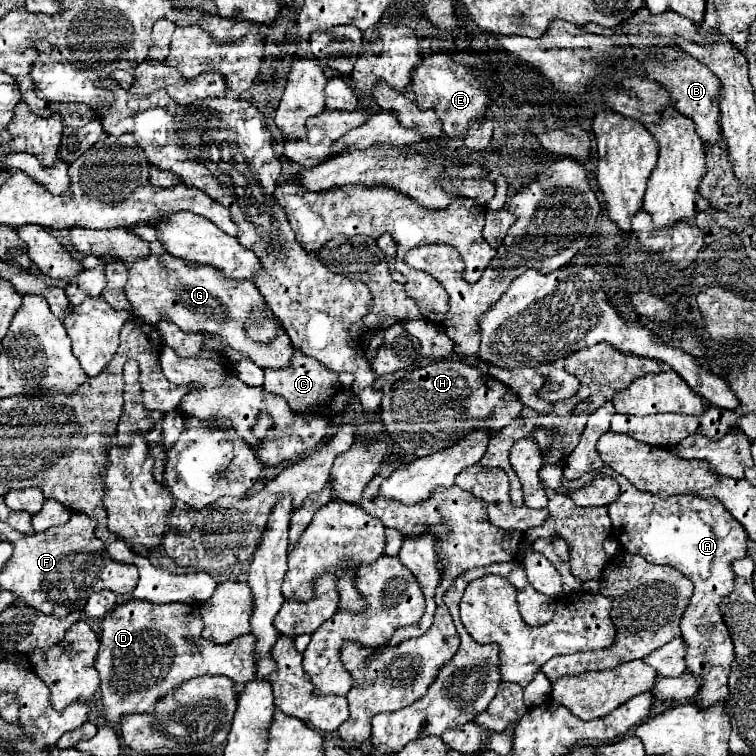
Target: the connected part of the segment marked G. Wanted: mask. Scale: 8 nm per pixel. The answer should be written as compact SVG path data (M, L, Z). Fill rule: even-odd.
M138 224L132 228L136 236L140 236L150 246L150 256L146 260L138 260L130 266L128 282L126 282L126 298L132 304L134 316L140 316L140 320L148 320L148 324L158 324L160 316L164 320L168 318L174 322L180 330L186 334L210 334L220 338L226 346L238 350L246 358L250 358L260 368L284 368L290 364L292 358L292 346L290 338L284 328L280 328L278 338L264 346L258 342L252 342L246 332L244 324L248 320L248 312L258 306L264 312L264 318L274 318L268 304L260 296L258 288L252 282L234 282L222 276L222 272L214 268L200 268L200 266L188 266L184 260L168 254L164 244L158 240L156 230L150 228L150 224Z

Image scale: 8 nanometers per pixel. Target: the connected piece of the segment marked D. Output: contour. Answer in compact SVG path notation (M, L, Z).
M128 600L102 620L100 650L94 668L100 674L100 692L106 720L116 726L122 714L152 712L154 704L172 688L196 676L228 676L246 684L256 676L252 656L252 634L218 646L202 638L204 622L194 604L150 604Z

